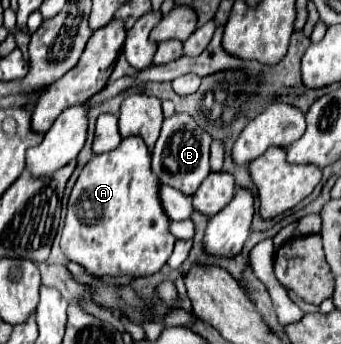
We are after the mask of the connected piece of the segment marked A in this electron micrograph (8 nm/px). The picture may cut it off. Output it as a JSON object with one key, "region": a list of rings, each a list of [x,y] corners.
{"region":[[[134,135],[134,137],[126,137],[122,139],[122,143],[118,145],[118,149],[112,149],[110,153],[100,153],[100,155],[94,155],[86,165],[84,169],[80,171],[78,179],[76,179],[76,185],[70,193],[70,199],[68,199],[68,213],[66,213],[66,219],[64,219],[64,229],[62,229],[62,239],[60,239],[60,247],[64,251],[64,255],[68,257],[68,261],[74,261],[74,263],[80,263],[82,267],[86,267],[88,273],[92,275],[114,275],[114,277],[122,277],[122,275],[130,275],[130,277],[146,277],[146,275],[152,275],[156,271],[160,271],[164,267],[164,263],[168,261],[168,257],[172,255],[172,249],[174,249],[174,235],[170,233],[170,217],[166,217],[166,213],[162,213],[162,203],[158,201],[158,189],[160,189],[160,181],[158,177],[154,177],[154,171],[150,169],[150,151],[146,149],[146,143],[142,141],[142,137]]]}

